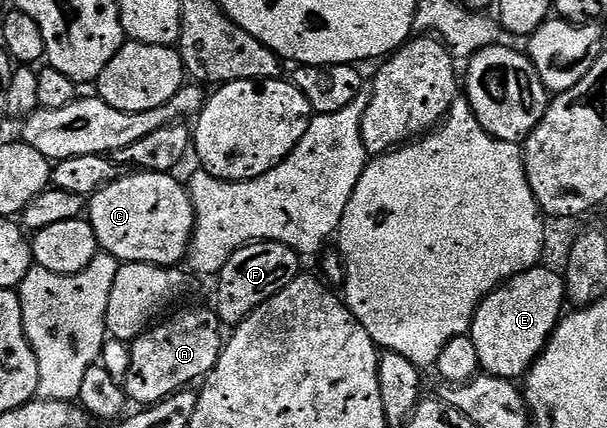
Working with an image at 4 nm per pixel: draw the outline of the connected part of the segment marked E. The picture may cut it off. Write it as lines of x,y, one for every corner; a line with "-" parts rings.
543,267
517,274
479,303
469,335
477,348
480,369
486,375
522,381
559,325
565,312
567,285
560,273
558,276
553,269

